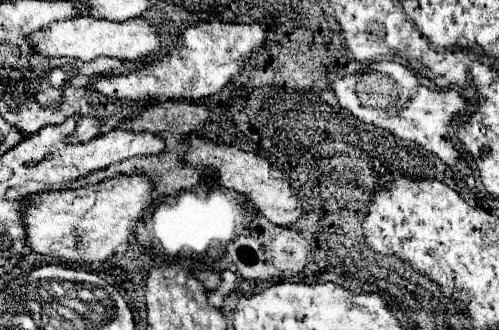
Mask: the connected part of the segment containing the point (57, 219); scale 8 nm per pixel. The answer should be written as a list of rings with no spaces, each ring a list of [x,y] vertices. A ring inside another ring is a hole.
[[[133,173],[103,179],[89,189],[44,191],[29,195],[25,206],[29,249],[65,261],[105,263],[115,255],[119,245],[131,241],[135,225],[153,205],[153,191],[155,185],[147,175]]]

